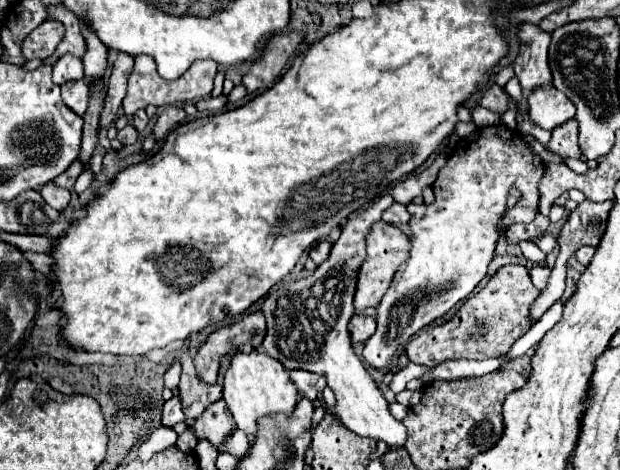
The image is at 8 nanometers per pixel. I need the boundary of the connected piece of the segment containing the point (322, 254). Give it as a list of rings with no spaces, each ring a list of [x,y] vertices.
[[[319,241],[319,243],[313,245],[309,251],[309,257],[313,259],[315,265],[319,266],[329,257],[331,248],[331,243],[327,243],[327,241]]]

